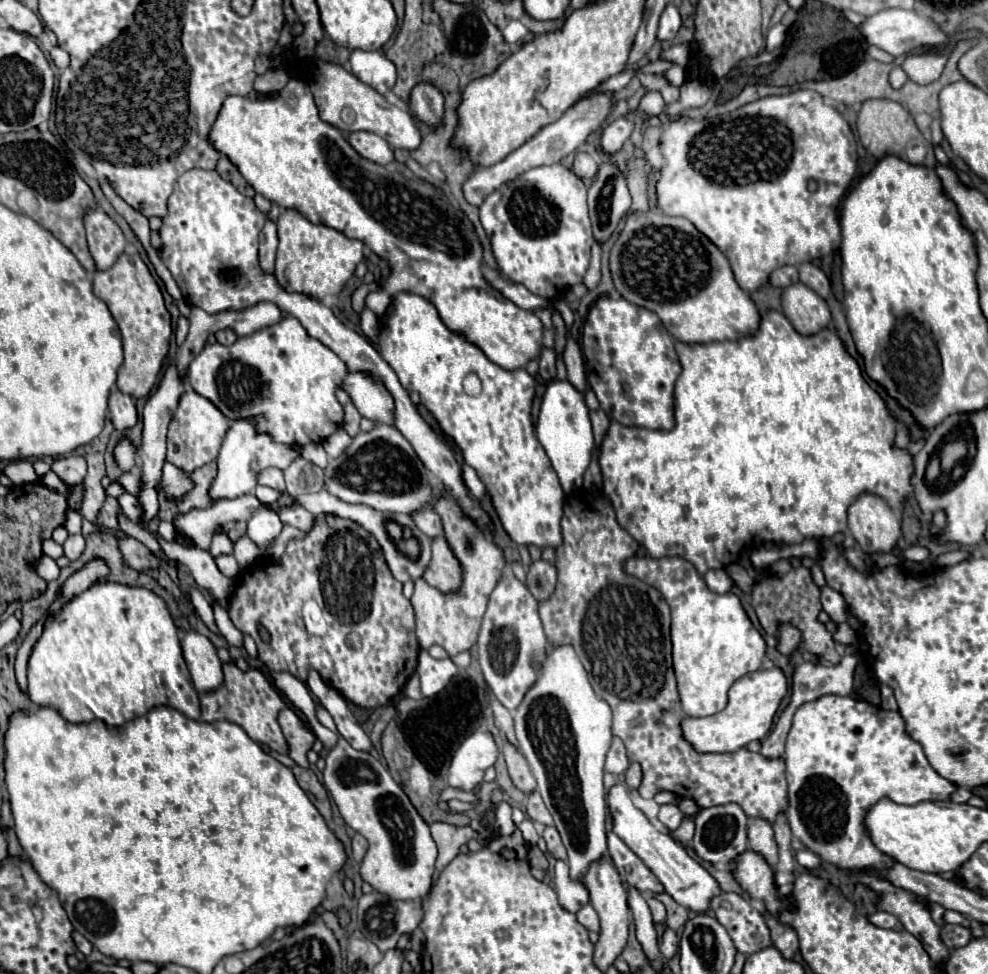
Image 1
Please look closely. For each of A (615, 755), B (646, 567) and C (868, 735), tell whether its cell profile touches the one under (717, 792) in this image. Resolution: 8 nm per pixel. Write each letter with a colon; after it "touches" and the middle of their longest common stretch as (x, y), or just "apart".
A: touches (623, 745)
B: touches (670, 627)
C: touches (786, 782)

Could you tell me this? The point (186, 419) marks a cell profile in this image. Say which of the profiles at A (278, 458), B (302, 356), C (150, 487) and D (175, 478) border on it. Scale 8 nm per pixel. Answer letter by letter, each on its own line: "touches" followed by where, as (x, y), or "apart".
A: touches (223, 440)
B: touches (208, 399)
C: touches (170, 421)
D: touches (177, 466)

